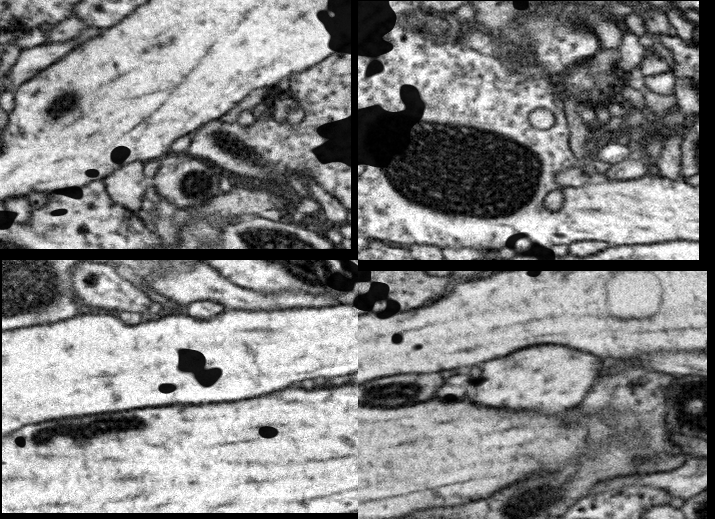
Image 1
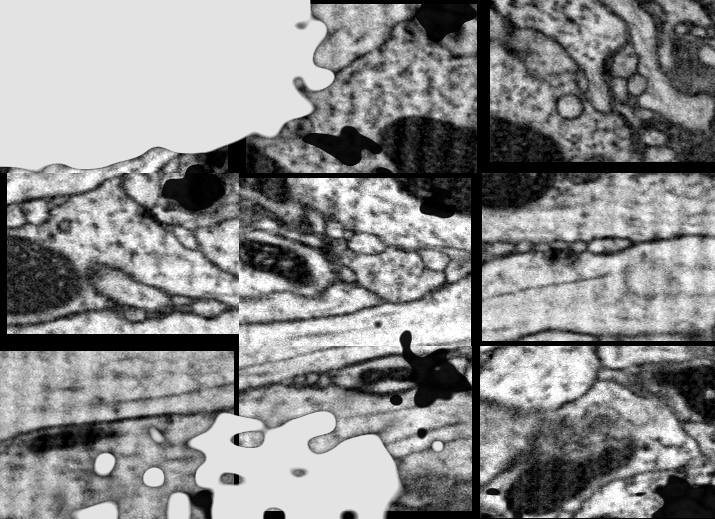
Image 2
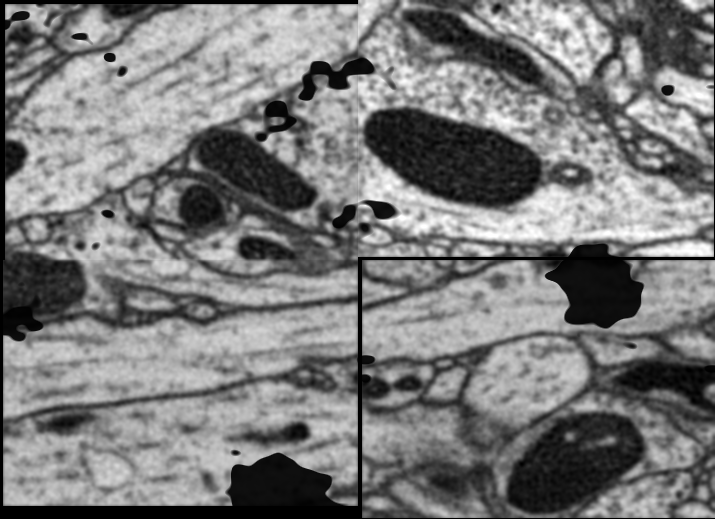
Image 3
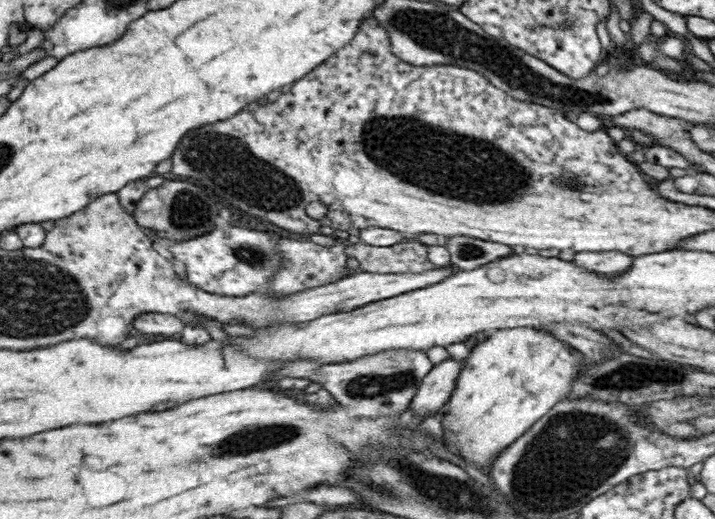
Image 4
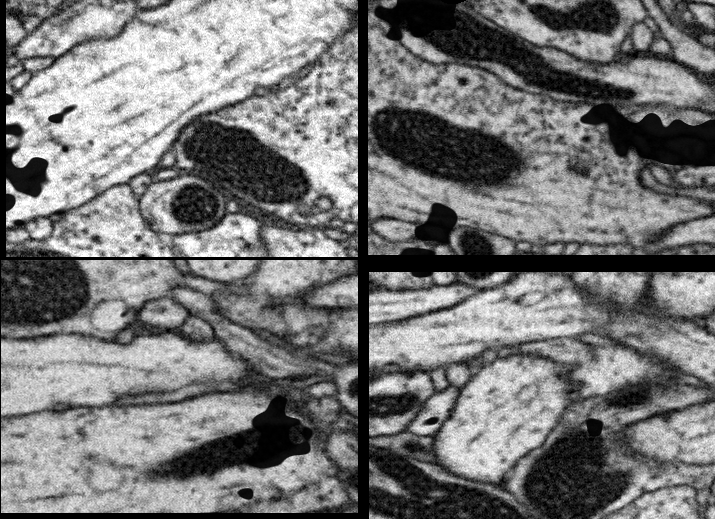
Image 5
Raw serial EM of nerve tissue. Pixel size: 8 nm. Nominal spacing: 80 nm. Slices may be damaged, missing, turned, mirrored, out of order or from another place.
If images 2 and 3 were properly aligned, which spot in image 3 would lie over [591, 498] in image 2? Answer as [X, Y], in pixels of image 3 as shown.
[592, 497]

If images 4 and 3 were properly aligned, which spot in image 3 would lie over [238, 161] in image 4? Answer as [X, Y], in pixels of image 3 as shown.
[246, 158]

